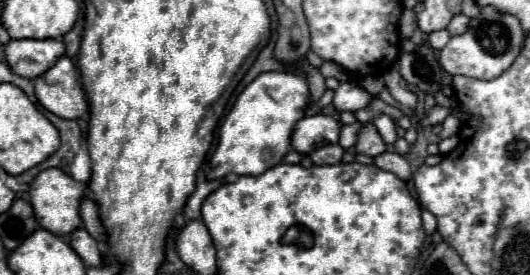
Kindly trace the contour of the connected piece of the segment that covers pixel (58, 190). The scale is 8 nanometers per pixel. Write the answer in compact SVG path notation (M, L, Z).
M48 168L48 170L40 172L32 180L32 184L28 186L28 198L30 198L30 204L34 208L36 222L44 230L48 230L48 232L52 232L56 236L66 236L72 230L82 226L82 220L80 220L80 214L78 214L78 206L80 206L80 200L84 196L86 196L86 184L76 182L72 176L64 174L58 168Z

